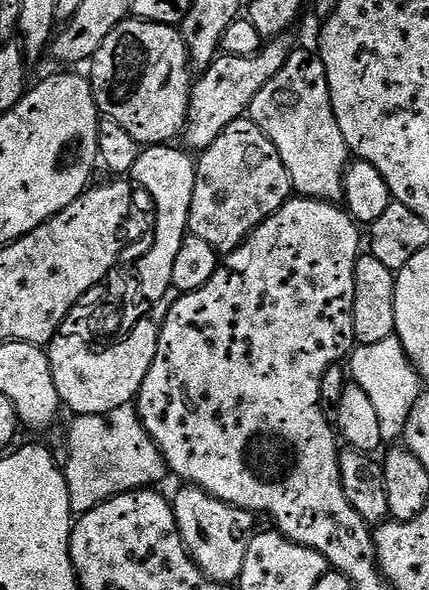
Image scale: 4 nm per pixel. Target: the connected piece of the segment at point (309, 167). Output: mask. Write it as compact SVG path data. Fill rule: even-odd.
M294 48L279 75L272 77L263 91L255 95L248 116L265 132L267 139L275 143L293 188L300 196L334 203L342 200L345 170L350 164L351 154L331 107L327 71L316 52Z

